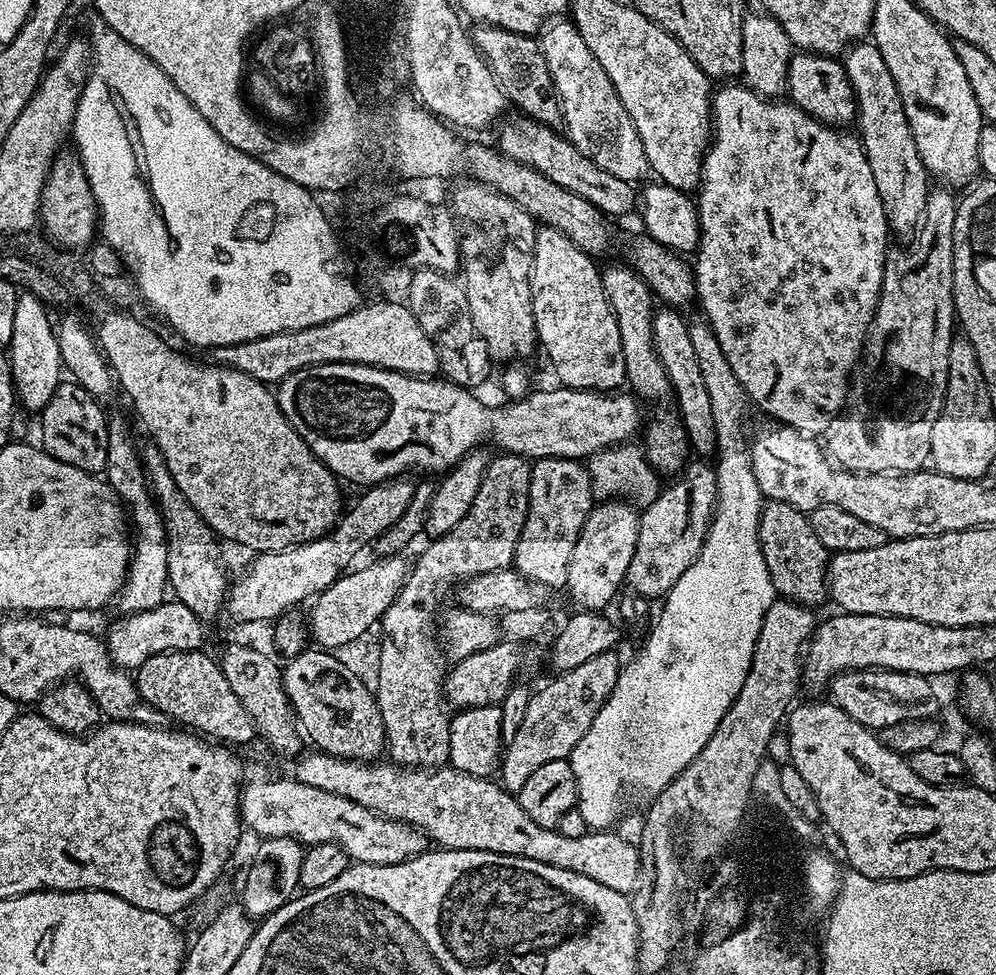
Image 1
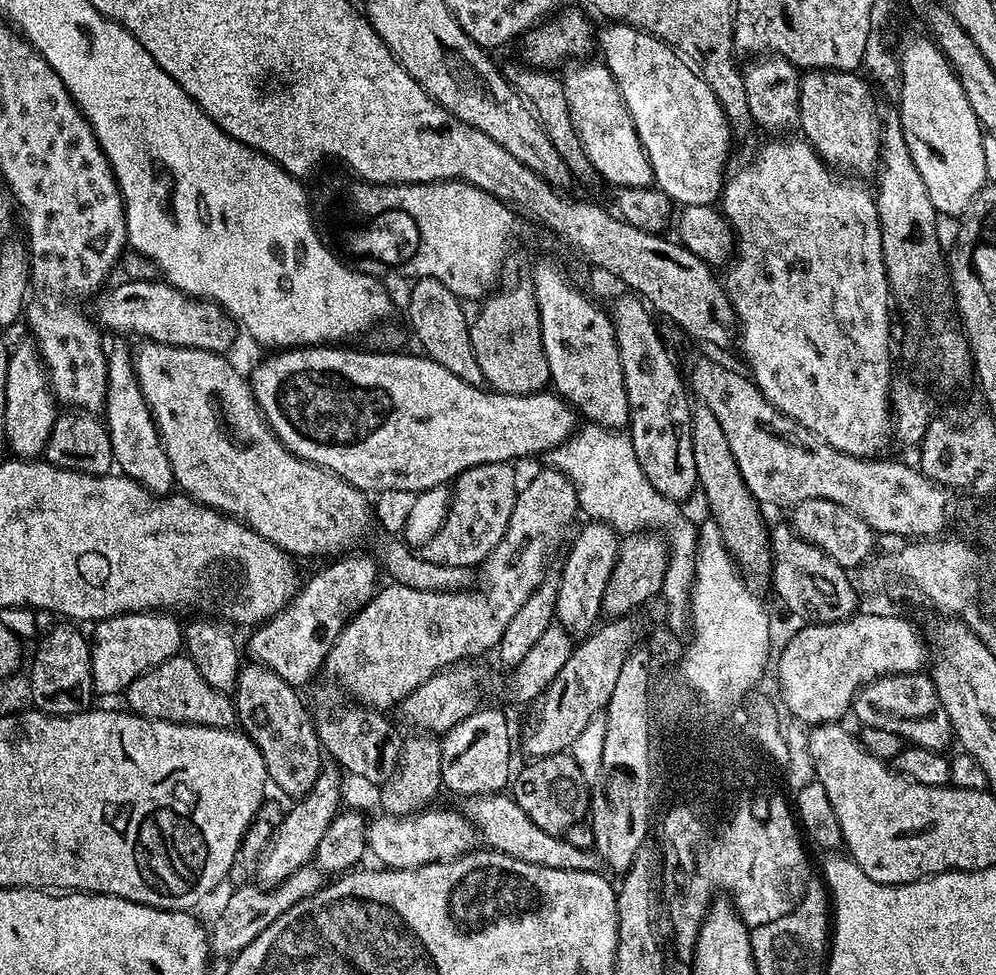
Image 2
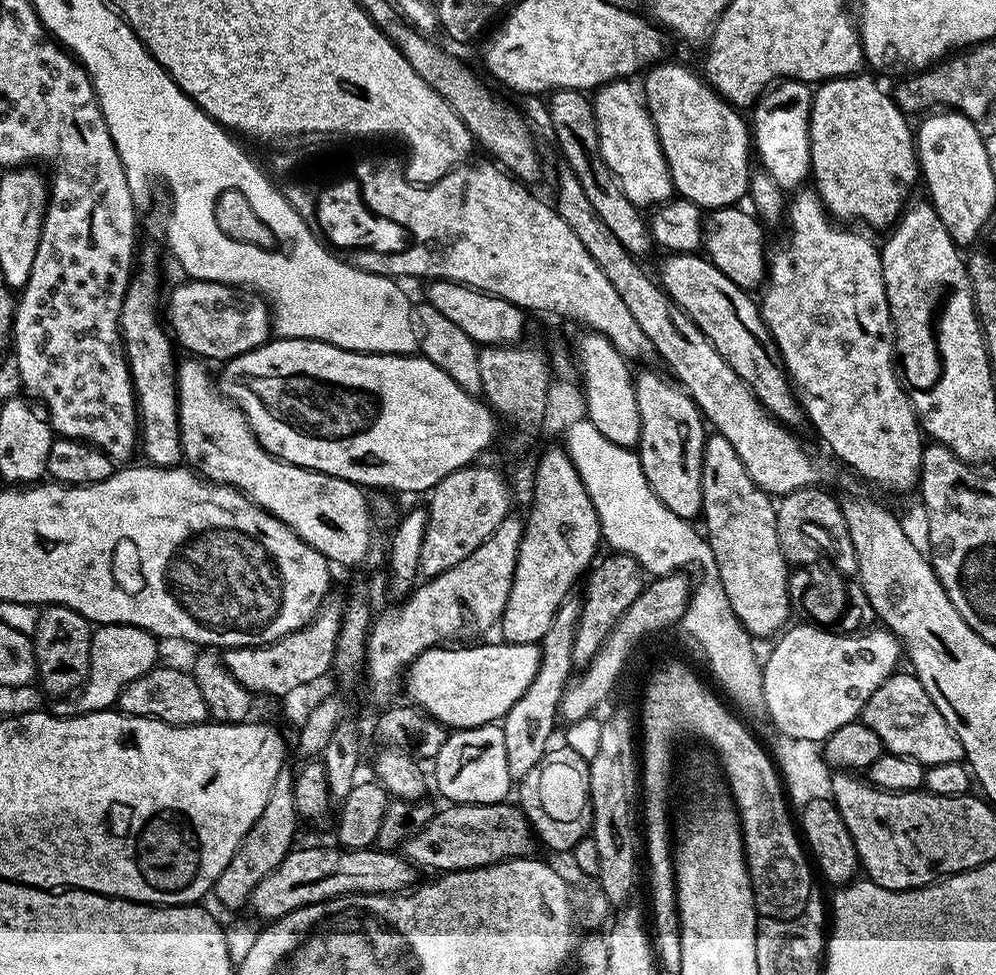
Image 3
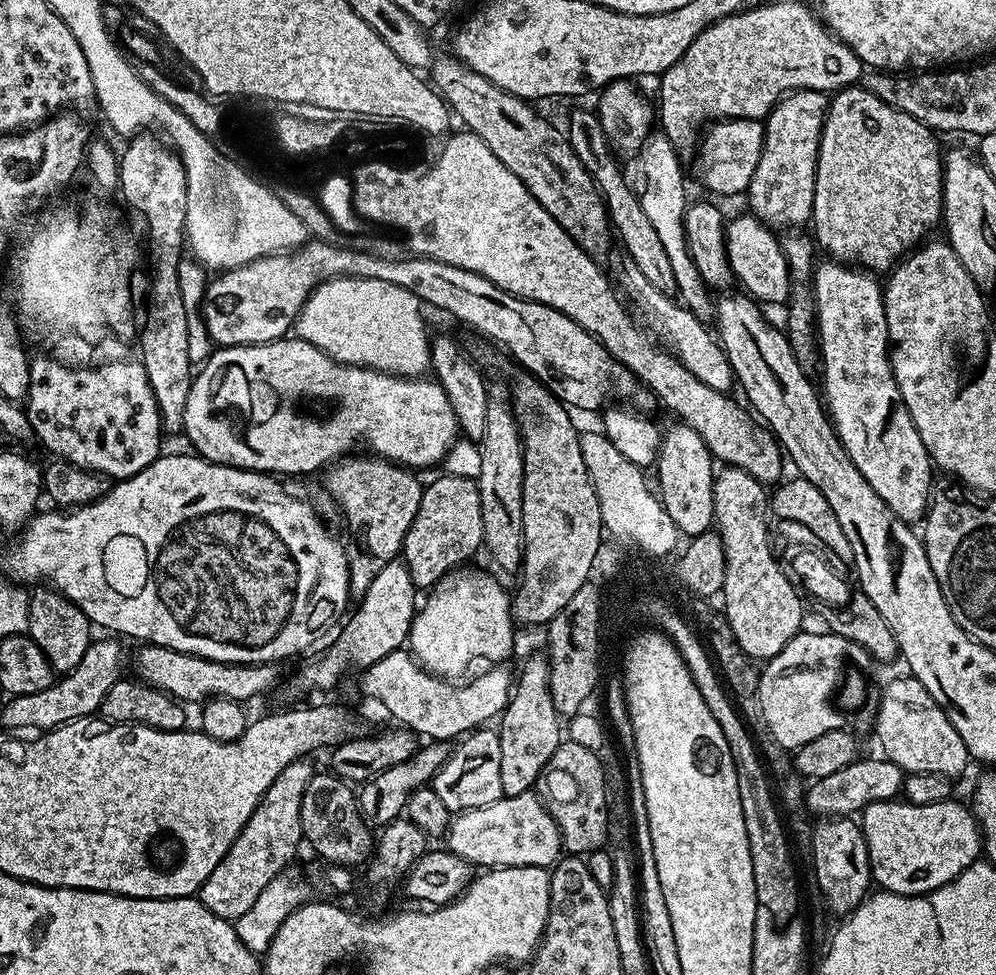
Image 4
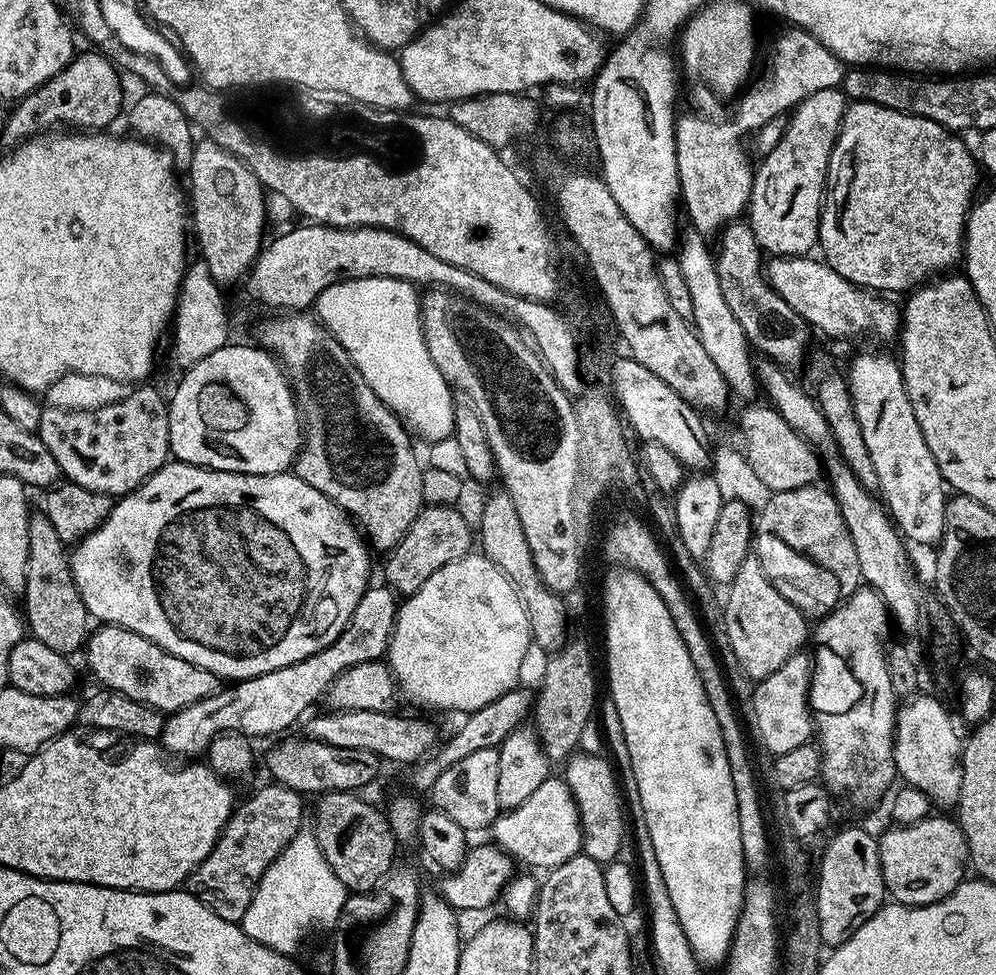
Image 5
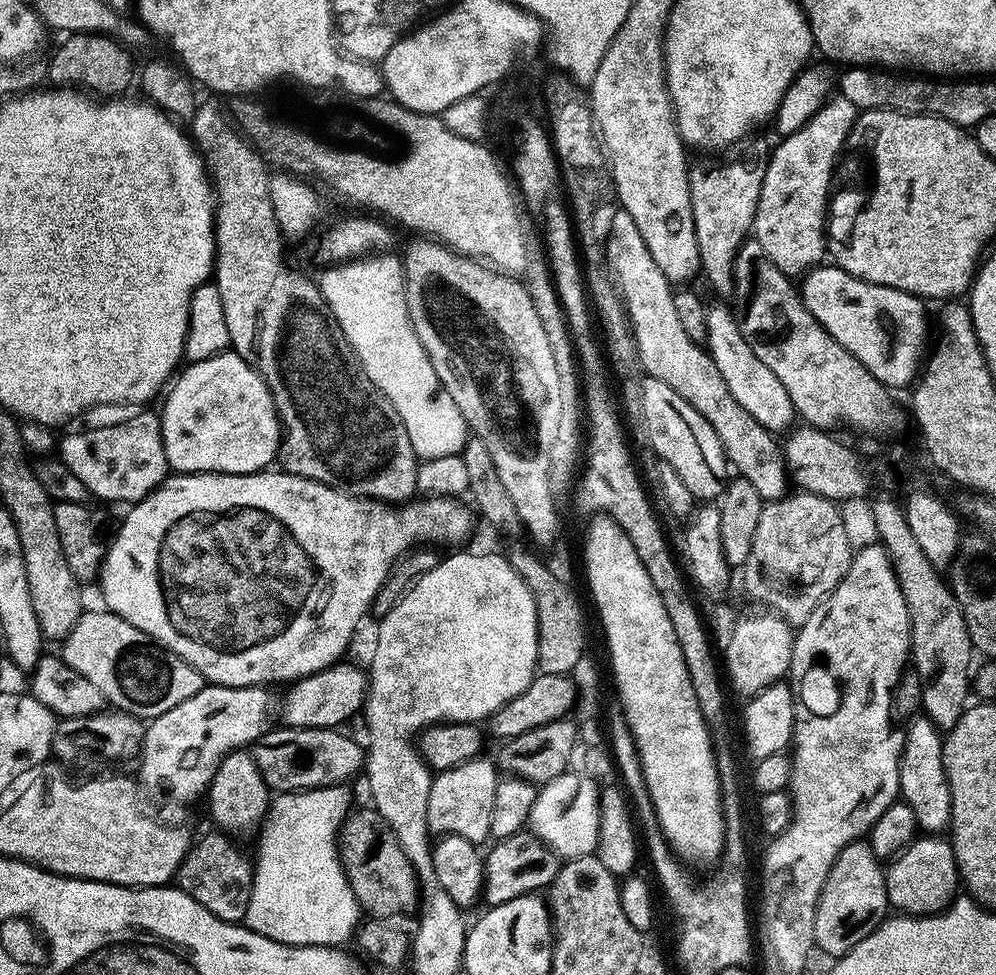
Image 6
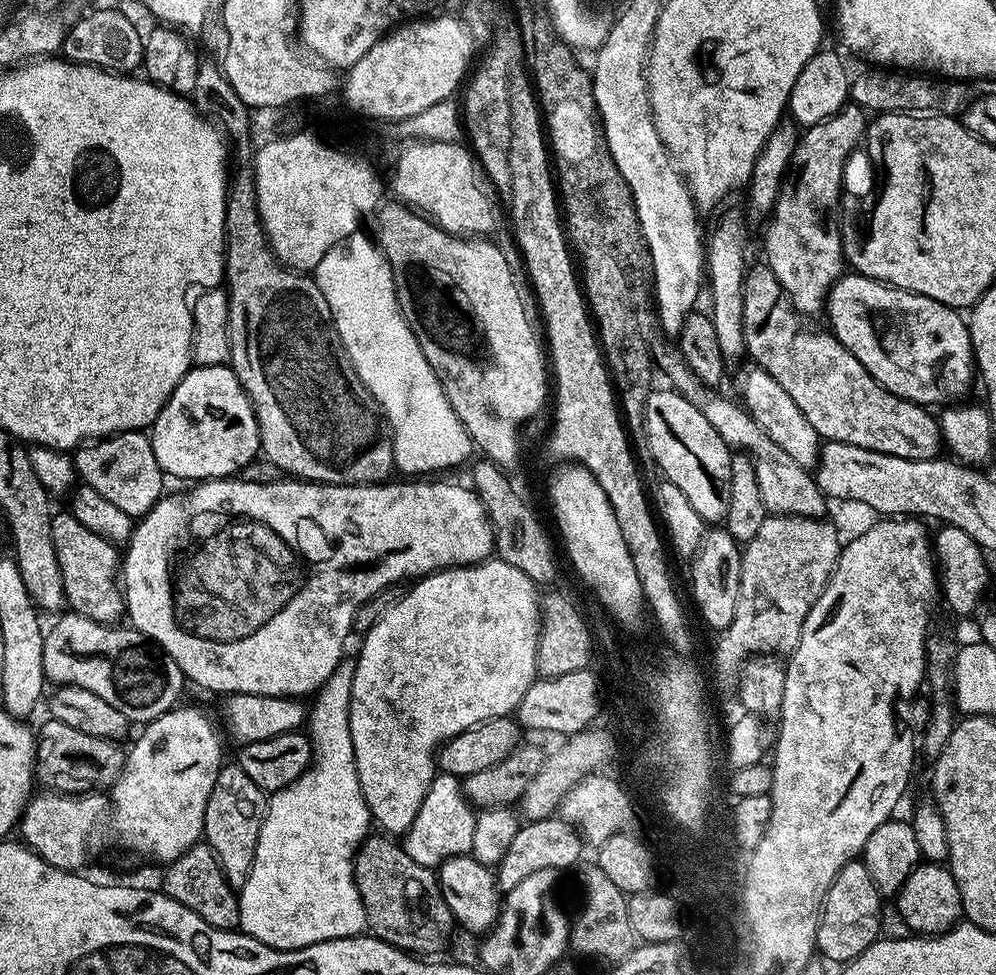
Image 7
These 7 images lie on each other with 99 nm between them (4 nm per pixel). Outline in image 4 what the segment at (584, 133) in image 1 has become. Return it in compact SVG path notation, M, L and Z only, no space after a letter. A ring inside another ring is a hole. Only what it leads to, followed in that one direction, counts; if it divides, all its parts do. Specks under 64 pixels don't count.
M652 134L644 141L643 148L635 153L633 160L636 161L629 168L625 167L623 174L632 185L646 218L650 218L658 239L661 240L667 256L670 257L670 267L674 270L679 299L684 307L690 309L700 320L711 321L714 316L713 297L708 297L710 289L705 284L702 274L698 274L698 266L694 266L694 258L688 253L684 215L690 197L684 189L684 172L680 169L681 157L677 156L670 138L666 138L663 134Z

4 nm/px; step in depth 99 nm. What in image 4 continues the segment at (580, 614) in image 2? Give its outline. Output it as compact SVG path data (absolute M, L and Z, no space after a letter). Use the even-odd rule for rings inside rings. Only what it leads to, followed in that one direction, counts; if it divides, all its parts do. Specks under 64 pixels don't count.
M536 652L528 661L524 664L524 669L521 670L520 676L518 672L518 679L514 684L514 691L508 701L508 705L504 708L504 711L500 713L498 717L498 731L500 734L500 745L502 746L502 790L505 796L517 796L523 792L533 791L537 787L538 781L541 779L542 773L547 769L548 760L554 754L554 750L562 742L562 718L556 712L556 707L552 701L552 695L550 694L550 666L548 665L548 656L543 652Z

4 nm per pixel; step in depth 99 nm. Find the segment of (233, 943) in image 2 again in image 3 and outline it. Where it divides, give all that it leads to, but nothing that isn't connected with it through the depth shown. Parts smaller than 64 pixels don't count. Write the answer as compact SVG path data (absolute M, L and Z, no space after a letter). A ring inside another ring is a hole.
M379 846L349 851L333 847L293 847L276 869L266 874L262 882L258 882L250 908L264 922L271 922L281 920L283 916L299 908L314 906L318 902L326 902L339 896L395 896L407 893L417 883L416 865L399 851L385 850Z

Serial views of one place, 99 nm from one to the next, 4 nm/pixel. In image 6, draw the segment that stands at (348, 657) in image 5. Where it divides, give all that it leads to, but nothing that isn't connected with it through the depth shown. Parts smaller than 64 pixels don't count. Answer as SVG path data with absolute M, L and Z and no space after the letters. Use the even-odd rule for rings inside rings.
M208 684L194 698L178 702L174 710L158 714L147 721L144 745L140 748L138 780L160 796L173 796L180 804L188 804L205 795L222 758L237 750L247 749L269 731L274 720L274 700L267 687L222 686Z

